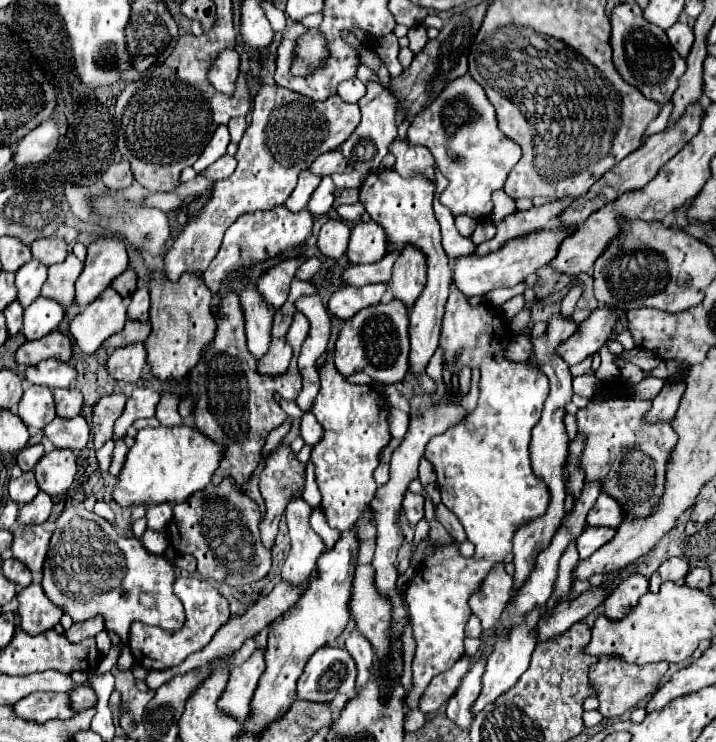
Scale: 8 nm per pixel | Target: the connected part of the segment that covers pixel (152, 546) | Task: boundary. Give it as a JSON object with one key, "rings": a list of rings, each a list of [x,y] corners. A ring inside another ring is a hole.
{"rings":[[[145,530],[145,534],[141,536],[141,542],[153,554],[163,554],[165,546],[169,544],[167,534],[165,532],[155,532],[155,530]]]}

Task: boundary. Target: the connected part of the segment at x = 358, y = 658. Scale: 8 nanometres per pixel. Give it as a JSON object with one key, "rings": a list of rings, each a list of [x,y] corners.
{"rings":[[[353,628],[349,638],[345,640],[345,648],[349,650],[353,660],[357,662],[357,690],[359,690],[369,680],[369,666],[375,660],[373,646],[357,628]]]}

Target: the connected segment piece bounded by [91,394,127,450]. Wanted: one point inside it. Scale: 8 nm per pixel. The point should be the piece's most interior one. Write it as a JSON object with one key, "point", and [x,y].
{"point":[108,409]}

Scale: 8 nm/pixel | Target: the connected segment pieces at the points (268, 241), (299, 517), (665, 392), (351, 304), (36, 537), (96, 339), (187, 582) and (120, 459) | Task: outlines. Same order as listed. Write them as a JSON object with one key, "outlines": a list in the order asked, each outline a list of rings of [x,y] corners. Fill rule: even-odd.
{"outlines":[[[[275,206],[271,210],[257,210],[253,214],[243,214],[241,218],[237,218],[237,222],[231,224],[231,228],[227,228],[225,240],[221,242],[217,256],[209,264],[207,272],[203,272],[205,284],[209,286],[211,292],[217,292],[219,284],[227,276],[237,274],[237,268],[253,266],[257,262],[263,262],[265,258],[279,256],[289,248],[305,244],[305,240],[311,236],[311,226],[313,226],[313,218],[309,210],[291,212],[287,206]]],[[[293,498],[287,504],[285,516],[291,536],[291,552],[283,564],[281,578],[291,586],[301,586],[309,580],[315,560],[323,554],[325,544],[309,526],[311,506],[303,498]]],[[[665,380],[663,390],[653,398],[653,408],[647,414],[649,422],[659,422],[659,420],[673,420],[677,408],[679,408],[679,400],[685,392],[685,380]]],[[[367,284],[367,286],[343,286],[329,298],[329,312],[341,320],[351,318],[365,306],[373,306],[381,300],[387,284]]],[[[17,524],[13,528],[11,552],[19,562],[23,562],[31,570],[33,582],[41,582],[41,566],[49,548],[49,538],[51,532],[47,532],[43,526]]],[[[111,286],[71,320],[71,334],[85,354],[93,354],[109,336],[123,330],[127,300]]],[[[181,576],[175,580],[173,590],[185,608],[183,628],[171,632],[171,630],[163,630],[159,626],[147,626],[147,624],[139,621],[131,624],[129,648],[135,656],[135,662],[139,666],[145,666],[147,670],[163,670],[163,668],[179,666],[189,654],[207,646],[207,642],[213,638],[213,634],[219,630],[219,626],[231,618],[227,600],[219,594],[219,590],[209,580],[199,580],[193,576]]],[[[121,440],[121,442],[115,442],[113,464],[111,464],[111,468],[109,468],[109,474],[111,474],[113,478],[117,478],[117,474],[121,472],[123,464],[125,464],[125,454],[127,454],[127,446],[125,446],[125,442],[123,442],[123,440]]]]}

